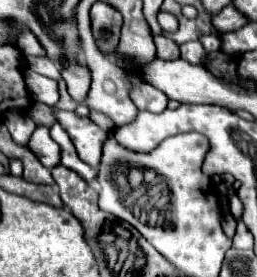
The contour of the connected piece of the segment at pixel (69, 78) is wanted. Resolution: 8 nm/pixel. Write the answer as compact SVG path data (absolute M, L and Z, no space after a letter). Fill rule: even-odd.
M61 68L61 76L67 82L67 90L75 102L83 102L89 92L91 74L83 72L83 68Z

